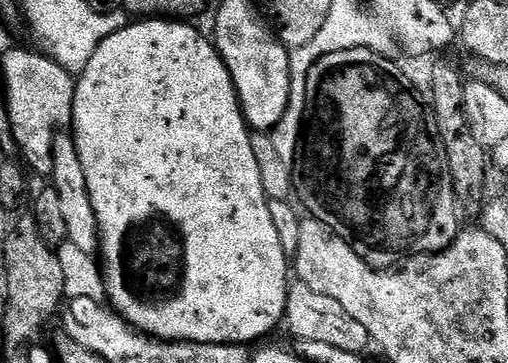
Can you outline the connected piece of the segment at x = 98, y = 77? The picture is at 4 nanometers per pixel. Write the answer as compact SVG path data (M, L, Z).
M162 16L148 18L146 20L135 20L123 27L123 29L113 32L93 52L89 64L84 68L83 73L78 75L75 84L75 103L71 113L71 126L73 127L73 139L77 156L81 162L81 168L85 174L85 184L89 190L89 200L93 206L93 212L97 218L97 228L99 229L99 249L97 251L98 261L101 263L101 273L103 277L103 288L106 301L111 309L123 319L128 326L134 326L140 334L145 334L149 338L159 338L163 342L196 342L197 344L221 344L222 346L234 346L236 344L252 344L258 338L263 338L275 325L284 321L287 312L287 288L289 285L289 256L281 248L281 240L277 237L277 228L273 224L273 216L269 216L271 202L267 197L265 188L261 184L261 170L257 168L257 158L253 156L251 147L252 131L243 118L243 109L239 106L239 97L235 91L233 80L229 76L229 68L221 60L219 51L216 50L214 41L203 34L198 34L194 30L194 25L188 24L183 20L168 20Z

